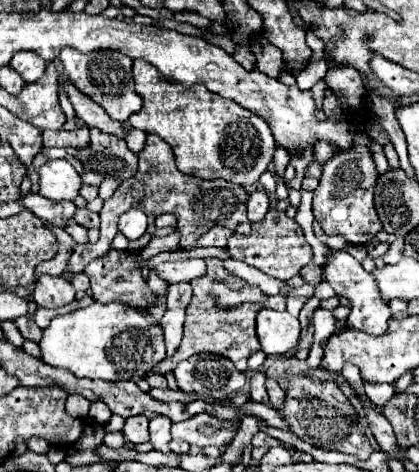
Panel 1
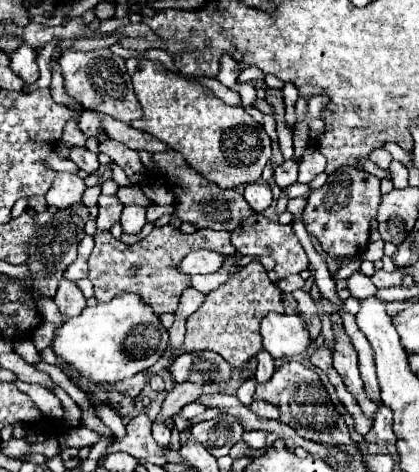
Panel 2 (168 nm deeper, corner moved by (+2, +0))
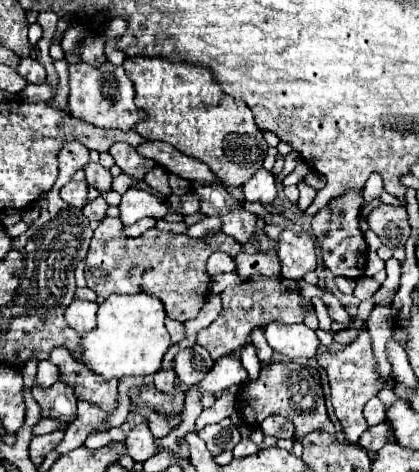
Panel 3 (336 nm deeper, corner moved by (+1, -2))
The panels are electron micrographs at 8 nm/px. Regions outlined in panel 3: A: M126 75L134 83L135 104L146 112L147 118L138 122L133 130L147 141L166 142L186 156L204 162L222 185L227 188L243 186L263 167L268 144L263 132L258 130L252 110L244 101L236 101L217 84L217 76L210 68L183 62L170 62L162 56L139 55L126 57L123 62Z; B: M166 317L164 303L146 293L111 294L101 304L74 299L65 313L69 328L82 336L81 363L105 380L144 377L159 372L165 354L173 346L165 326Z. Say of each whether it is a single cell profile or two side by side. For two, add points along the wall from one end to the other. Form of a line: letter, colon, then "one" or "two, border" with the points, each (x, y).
A: one
B: two, border (99, 304), (96, 311), (96, 327), (91, 331), (87, 331), (82, 336)

